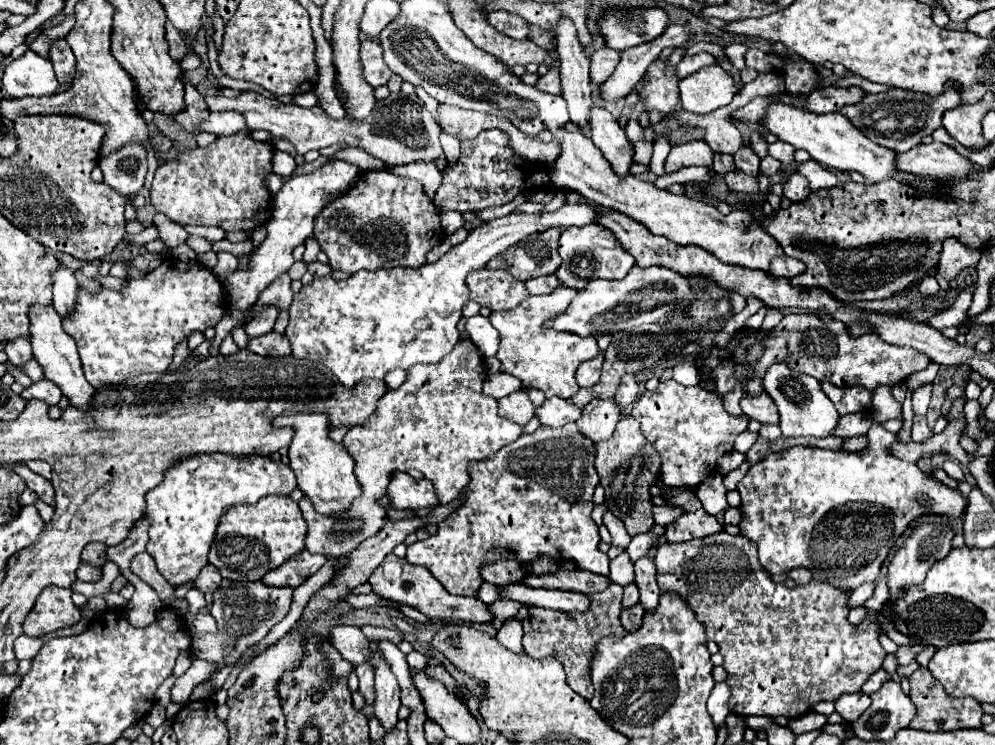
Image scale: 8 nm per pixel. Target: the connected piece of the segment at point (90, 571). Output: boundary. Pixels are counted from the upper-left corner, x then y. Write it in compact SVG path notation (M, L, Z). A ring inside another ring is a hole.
M81 564L79 570L77 570L77 578L85 580L85 582L97 582L101 576L103 576L101 568L95 568L95 566L89 566L89 564Z

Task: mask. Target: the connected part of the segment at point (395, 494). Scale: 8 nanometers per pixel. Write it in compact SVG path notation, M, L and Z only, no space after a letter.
M395 472L389 484L389 496L395 508L435 508L439 504L433 484L423 478L415 480L407 472Z

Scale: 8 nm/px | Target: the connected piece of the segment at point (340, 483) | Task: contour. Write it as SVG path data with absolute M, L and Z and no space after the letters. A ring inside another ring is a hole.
M291 414L271 420L273 426L289 426L295 430L289 444L289 466L297 476L299 490L313 502L319 514L333 514L347 510L355 496L361 494L361 486L353 474L355 460L345 452L343 444L329 438L329 420L325 414Z

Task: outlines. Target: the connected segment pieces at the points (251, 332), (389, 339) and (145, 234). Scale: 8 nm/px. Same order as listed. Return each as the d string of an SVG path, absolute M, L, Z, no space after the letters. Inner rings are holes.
M267 306L265 310L261 310L247 326L245 326L245 332L249 338L257 338L257 336L263 336L263 332L271 332L273 330L273 324L277 320L277 314L279 310L275 306Z
M577 204L577 206L561 206L557 212L537 212L537 214L509 214L491 222L481 222L477 228L469 232L465 242L451 248L443 254L437 262L425 264L421 268L389 268L389 270L375 270L367 272L361 270L345 280L315 278L309 286L303 286L299 294L293 296L289 308L289 324L285 336L291 340L293 356L305 358L313 362L325 364L345 388L353 388L363 378L383 378L391 368L403 368L417 362L439 362L445 354L453 350L459 342L457 322L461 318L461 308L469 300L469 290L465 286L465 278L471 270L483 268L487 260L505 252L513 244L525 240L529 234L547 230L551 226L569 228L569 226L585 226L595 224L597 210Z
M154 225L146 228L139 234L126 233L122 240L125 240L131 244L142 245L158 238L158 230Z

